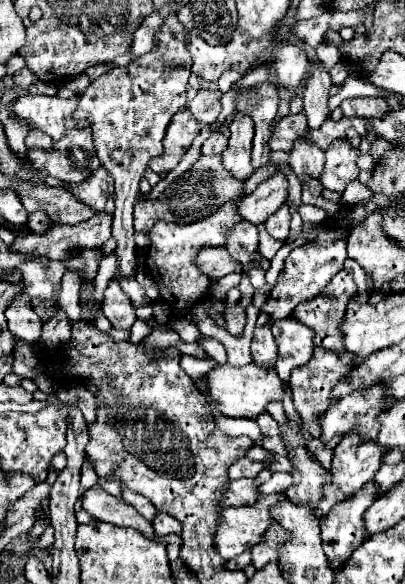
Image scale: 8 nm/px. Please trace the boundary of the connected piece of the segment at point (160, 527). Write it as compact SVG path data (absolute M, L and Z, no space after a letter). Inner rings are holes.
M158 512L158 516L154 518L152 526L154 526L154 536L156 536L156 538L168 536L168 534L178 534L178 536L182 536L182 524L180 524L174 516L164 514L164 512Z

